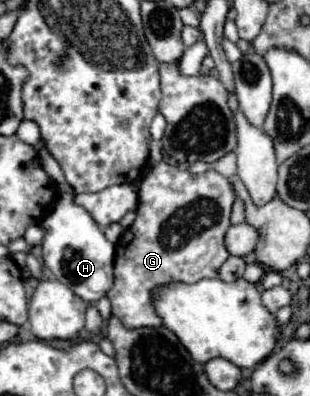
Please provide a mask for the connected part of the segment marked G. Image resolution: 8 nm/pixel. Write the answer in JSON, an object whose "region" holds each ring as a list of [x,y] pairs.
{"region":[[[158,162],[146,172],[138,190],[136,220],[116,242],[114,286],[106,294],[112,302],[112,314],[128,330],[162,324],[150,298],[156,286],[176,280],[190,284],[218,276],[218,268],[230,256],[224,248],[224,234],[230,226],[234,198],[232,184],[216,170],[192,174],[168,162]]]}

